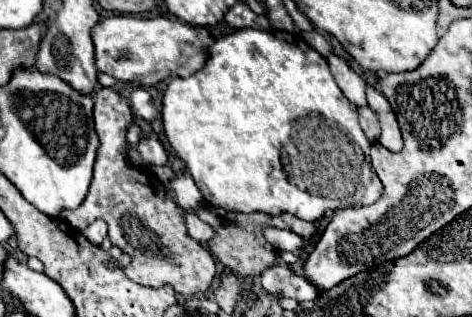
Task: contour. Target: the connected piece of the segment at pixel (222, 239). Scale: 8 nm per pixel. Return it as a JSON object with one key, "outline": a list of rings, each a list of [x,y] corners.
{"outline":[[[206,205],[200,211],[196,211],[196,215],[216,229],[216,235],[208,241],[210,251],[220,259],[222,265],[226,265],[232,273],[236,273],[240,277],[260,275],[262,271],[266,271],[276,261],[274,247],[262,235],[262,227],[264,225],[274,225],[274,227],[280,227],[280,229],[290,229],[290,231],[296,231],[300,237],[308,237],[308,235],[314,233],[314,225],[312,223],[302,221],[296,215],[290,215],[290,213],[282,213],[282,215],[250,213],[250,215],[244,215],[244,213],[232,213],[232,211],[220,209],[220,207]]]}

